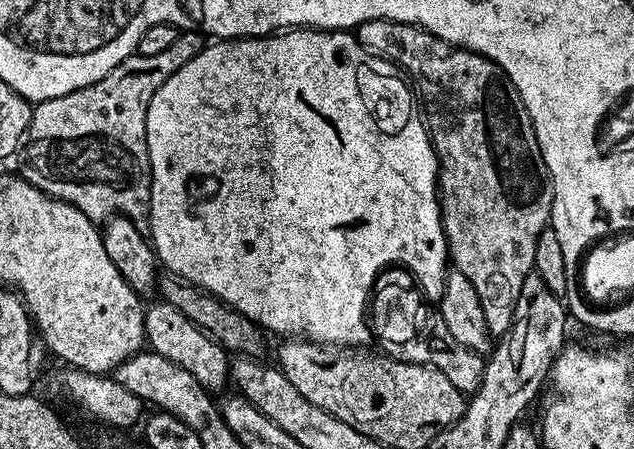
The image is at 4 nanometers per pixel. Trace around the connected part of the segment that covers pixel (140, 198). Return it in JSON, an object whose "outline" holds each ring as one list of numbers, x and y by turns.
{"outline":[[183,31,165,51,158,55,141,55,136,52,126,57,109,75,89,87,74,89,69,95,40,101,31,110,31,122,23,139,17,172,33,187,45,191,58,201,77,207,90,221,106,222,108,219,125,216,132,219,146,218,151,208,151,164,147,150,147,112,153,95,189,59,193,59,205,47,205,37,199,31]]}

